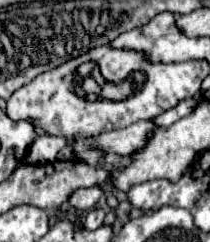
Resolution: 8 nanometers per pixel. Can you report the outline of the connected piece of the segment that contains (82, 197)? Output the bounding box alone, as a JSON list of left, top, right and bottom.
[69,187,103,213]

